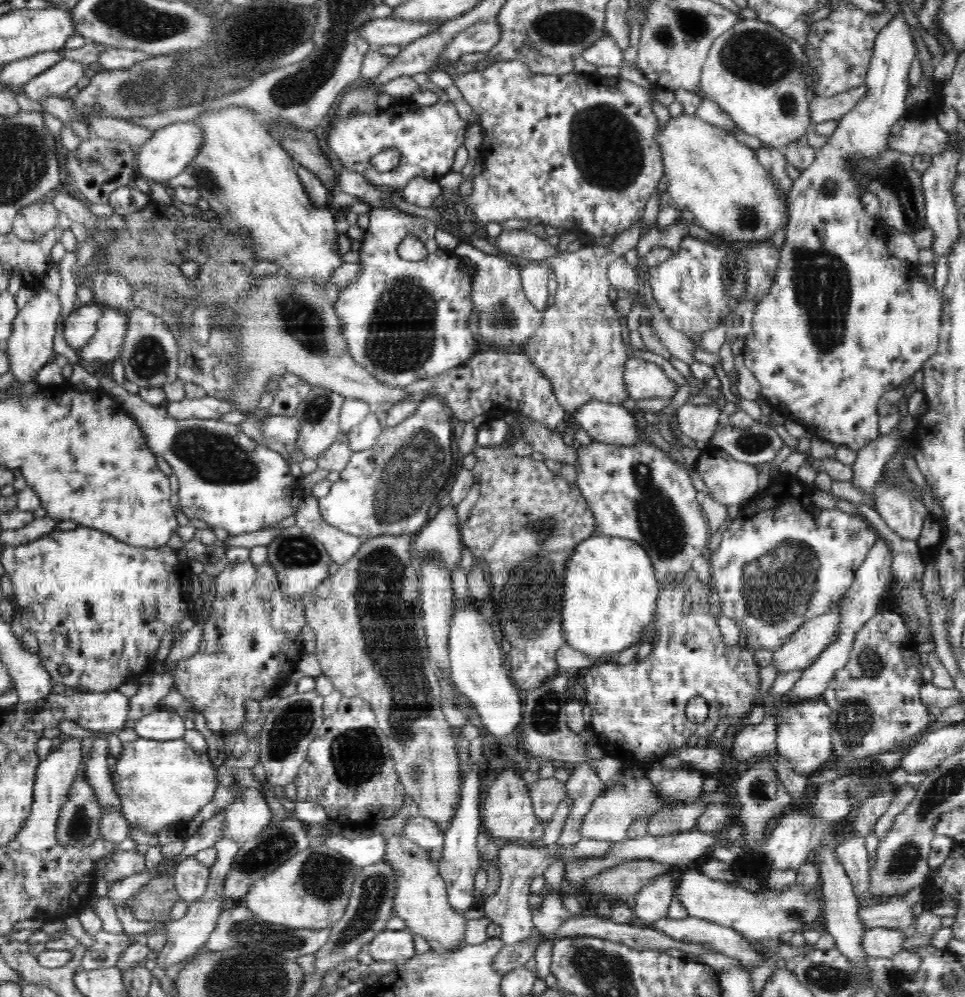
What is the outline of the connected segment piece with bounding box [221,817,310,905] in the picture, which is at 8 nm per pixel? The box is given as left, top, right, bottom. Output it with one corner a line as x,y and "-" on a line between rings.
296,818
273,819
271,826
257,838
243,842
224,881
221,898
225,904
230,905
243,901
250,887
257,880
274,872
276,868
292,858
297,852
310,847
310,840
307,838
306,831
307,825

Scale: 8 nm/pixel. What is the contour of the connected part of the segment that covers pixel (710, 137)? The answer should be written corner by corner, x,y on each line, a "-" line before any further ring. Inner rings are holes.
682,113
678,118
671,118
668,120
668,124
664,128
658,128
658,134
656,134
656,145
662,153
664,174
668,177
668,187
667,193
669,194
670,203
674,203
676,209
678,210
680,217
677,219
676,224
682,225
684,227
702,227
707,231
714,233
715,235
721,236
727,241
751,241
756,240
757,242
768,242
771,240
771,236
776,233
779,228
786,228
787,225
783,226
783,223
788,220
788,202
787,198
779,198
777,192
775,191
775,184
773,183
772,176
768,174
766,168
760,163
757,158
757,152
747,147
743,142
739,142
732,133
724,131
722,128
717,128
704,120
701,120
695,114
685,114

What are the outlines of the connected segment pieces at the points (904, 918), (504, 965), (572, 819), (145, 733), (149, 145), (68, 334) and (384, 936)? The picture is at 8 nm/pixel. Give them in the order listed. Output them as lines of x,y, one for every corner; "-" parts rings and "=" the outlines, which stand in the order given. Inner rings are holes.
924,887
909,890
906,896
890,898
885,903
859,907
860,920
866,928
900,929
904,938
915,936
916,916
913,906
924,899
=
536,927
531,930
529,939
525,941
514,943
511,945
504,945
504,948
494,958
492,967
496,973
504,976
507,972
514,970
517,966
522,966
535,956
535,950
538,944
542,944
544,937
536,931
=
592,761
580,763
572,768
571,775
566,782
566,797
573,800
572,809
565,820
565,826
557,844
574,846
574,842
581,840
581,824
588,814
594,799
605,792
603,782
592,769
=
166,705
142,716
133,728
139,737
156,741
183,738
185,733
184,718
=
174,122
168,124
164,128
156,130
152,134
152,138
144,144
138,156
137,172
146,178
151,178
152,181
160,182
171,179
173,176
180,174
184,168
192,162
203,148
205,135
203,129
197,122
=
92,301
89,305
81,305
63,321
63,336
74,351
81,350
94,336
98,320
106,309
102,303
=
410,928
404,930
384,929
374,936
366,951
377,960
394,960
398,965
404,964
417,953
414,951
414,936

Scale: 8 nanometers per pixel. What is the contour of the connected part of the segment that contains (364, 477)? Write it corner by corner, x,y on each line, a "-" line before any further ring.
427,396
402,422
383,428
376,444
363,451
354,451
340,478
331,483
330,492
319,499
322,519
342,532
368,539
380,535
416,534
429,520
428,512
438,501
436,496
448,484
452,472
452,414
447,405
437,397

